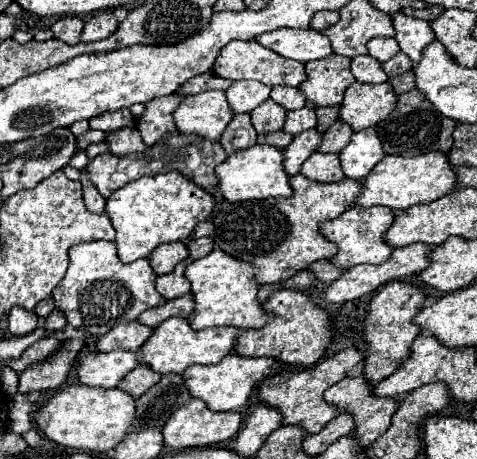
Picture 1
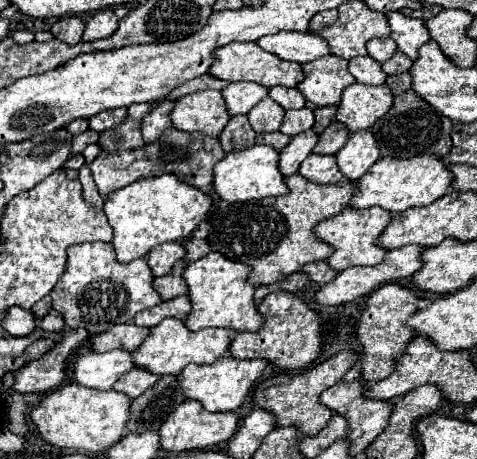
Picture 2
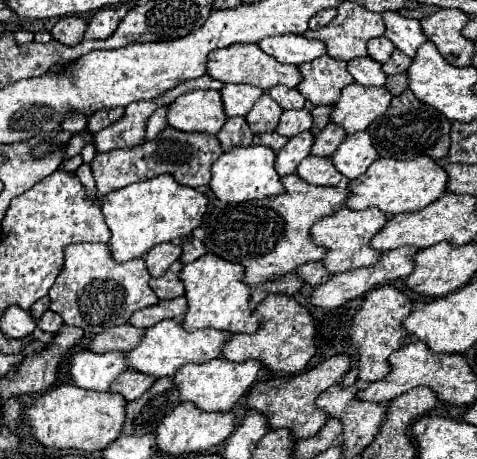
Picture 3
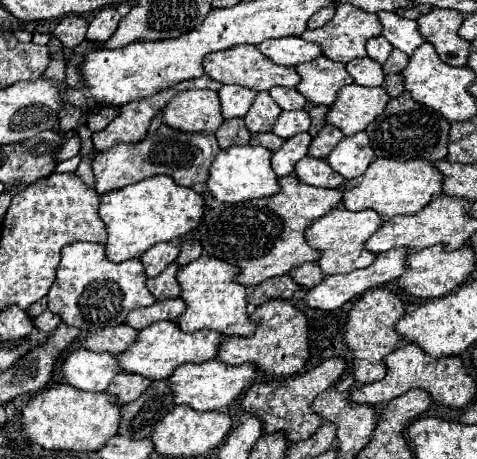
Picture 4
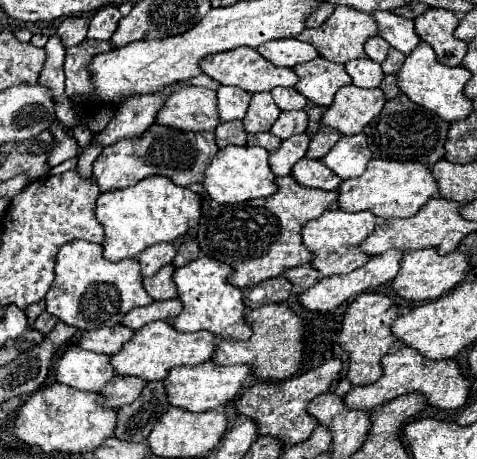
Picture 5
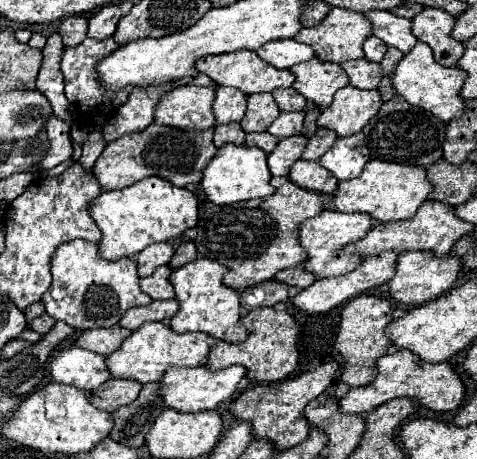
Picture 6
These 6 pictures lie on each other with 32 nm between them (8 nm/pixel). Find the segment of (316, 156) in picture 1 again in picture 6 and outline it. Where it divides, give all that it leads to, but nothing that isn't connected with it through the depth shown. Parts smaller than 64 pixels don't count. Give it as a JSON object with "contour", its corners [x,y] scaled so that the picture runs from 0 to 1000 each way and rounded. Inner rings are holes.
{"contour":[[[625,349],[608,366],[604,383],[629,410],[658,414],[658,418],[696,423],[709,410],[704,383],[696,383],[696,375],[688,375],[683,366],[675,366],[667,353],[650,353],[650,349]]]}

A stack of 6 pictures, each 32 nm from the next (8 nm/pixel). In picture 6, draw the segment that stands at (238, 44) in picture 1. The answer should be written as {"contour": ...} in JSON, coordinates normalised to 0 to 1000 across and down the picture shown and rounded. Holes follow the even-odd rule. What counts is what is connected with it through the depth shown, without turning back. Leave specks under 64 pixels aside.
{"contour":[[[499,109],[499,113],[478,113],[478,118],[453,118],[453,122],[428,122],[411,135],[415,157],[440,166],[449,179],[457,179],[461,187],[491,187],[503,192],[516,205],[532,205],[532,200],[570,200],[579,192],[606,192],[616,183],[621,166],[608,153],[587,153],[574,148],[570,139],[553,135],[545,122],[537,122],[537,113],[524,109]]]}

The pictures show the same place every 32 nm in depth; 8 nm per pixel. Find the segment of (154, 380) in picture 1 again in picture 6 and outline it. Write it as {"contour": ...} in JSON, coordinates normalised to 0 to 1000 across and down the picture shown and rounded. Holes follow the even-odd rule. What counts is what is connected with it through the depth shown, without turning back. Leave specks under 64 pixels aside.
{"contour":[[[235,824],[218,845],[205,845],[193,854],[193,880],[201,880],[214,893],[247,893],[252,885],[277,880],[298,850],[298,837],[289,828],[268,824]]]}

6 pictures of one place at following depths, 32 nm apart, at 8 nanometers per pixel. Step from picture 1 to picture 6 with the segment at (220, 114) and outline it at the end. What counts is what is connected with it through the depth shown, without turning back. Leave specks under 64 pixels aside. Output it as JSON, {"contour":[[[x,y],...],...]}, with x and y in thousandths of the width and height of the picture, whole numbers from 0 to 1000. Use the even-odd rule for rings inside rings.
{"contour":[[[373,187],[335,214],[323,266],[377,283],[440,283],[453,275],[444,227],[444,192]]]}

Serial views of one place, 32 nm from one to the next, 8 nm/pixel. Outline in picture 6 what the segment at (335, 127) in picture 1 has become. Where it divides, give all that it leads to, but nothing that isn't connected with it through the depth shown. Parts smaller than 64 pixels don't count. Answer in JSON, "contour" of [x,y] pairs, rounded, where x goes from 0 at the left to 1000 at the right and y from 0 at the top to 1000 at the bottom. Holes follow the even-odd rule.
{"contour":[[[667,279],[667,288],[646,305],[646,318],[637,327],[637,349],[667,349],[675,344],[688,322],[696,322],[696,314],[709,305],[704,288],[692,279]]]}

